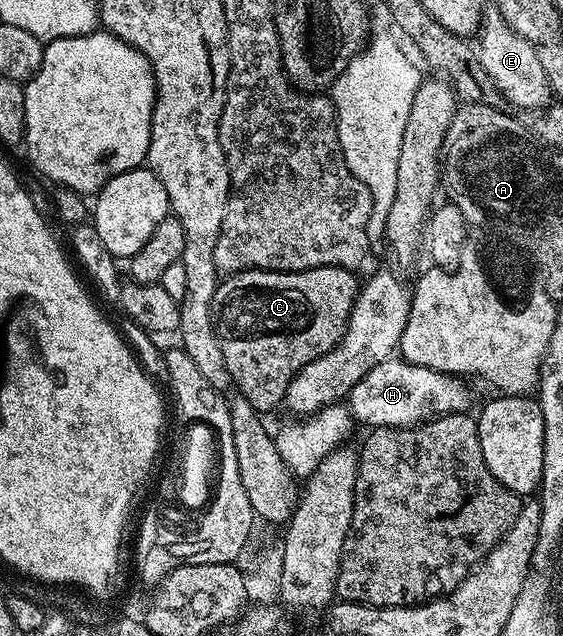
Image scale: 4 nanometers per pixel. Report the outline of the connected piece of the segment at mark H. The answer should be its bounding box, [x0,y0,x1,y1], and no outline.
[346,356,470,428]

